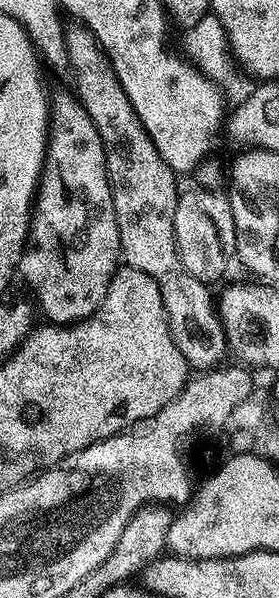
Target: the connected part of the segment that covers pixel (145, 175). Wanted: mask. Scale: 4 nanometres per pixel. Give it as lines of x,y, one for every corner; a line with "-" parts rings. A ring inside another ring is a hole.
83,25
74,26
64,32
68,71
76,82
76,98
86,113
90,113
90,121
94,121
94,129
98,129
102,137
123,262
146,273
146,277
154,277
154,285
158,285
158,293
162,293
162,305
166,309
174,345
178,345
178,353
182,353
189,368
200,373
219,368
230,348
214,295
208,292
211,291
209,284
194,277
182,265
176,248
177,172
172,171
170,165
162,161
158,149
154,149
154,141
150,141
138,113
134,113
126,89
122,89
108,55
101,49
92,30

